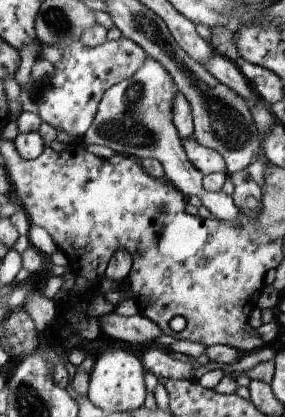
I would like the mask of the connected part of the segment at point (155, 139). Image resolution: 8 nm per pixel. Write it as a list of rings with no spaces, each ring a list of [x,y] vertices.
[[[147,57],[144,65],[128,79],[113,85],[104,94],[92,127],[81,138],[85,146],[102,145],[122,156],[137,157],[138,160],[151,159],[161,163],[164,175],[173,186],[186,197],[199,197],[214,219],[233,224],[240,217],[240,210],[231,196],[223,191],[208,192],[203,190],[204,177],[190,162],[183,142],[174,127],[173,103],[177,87],[173,77],[158,60]]]

